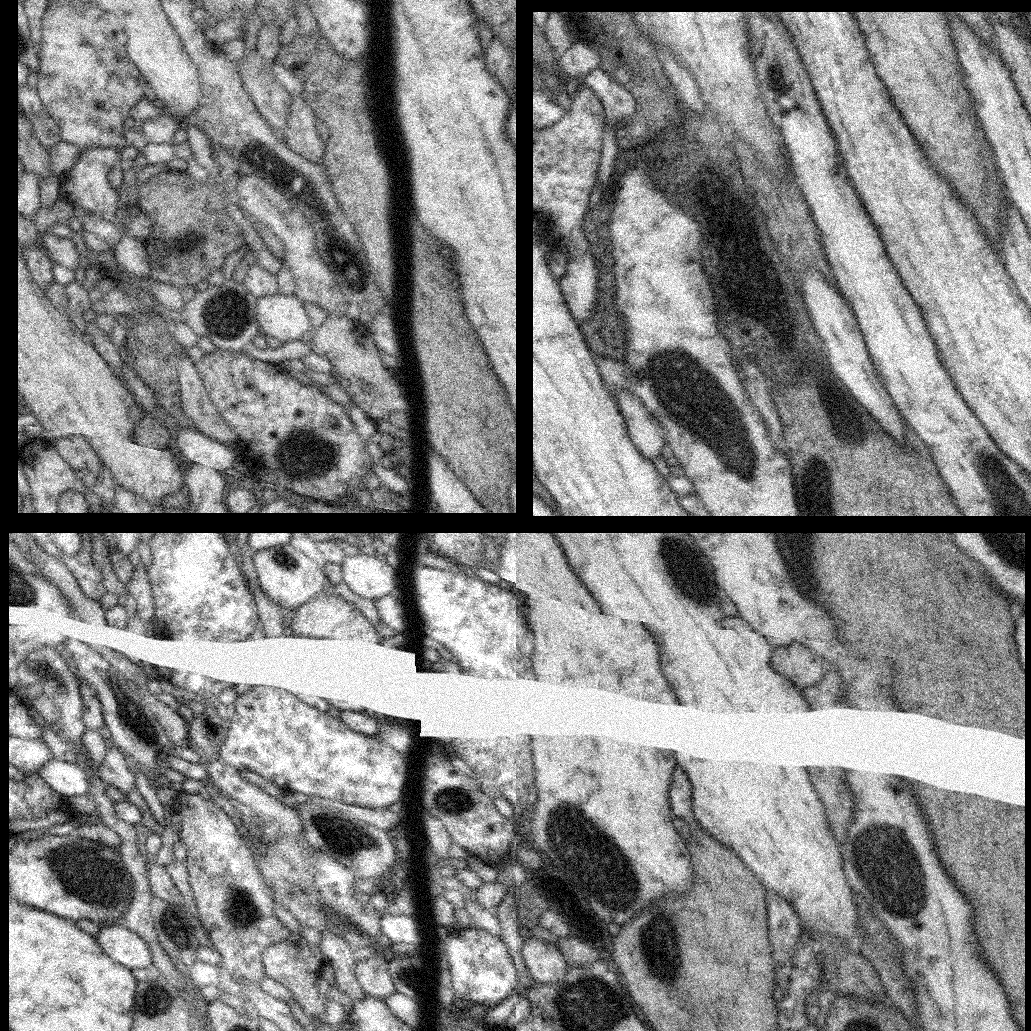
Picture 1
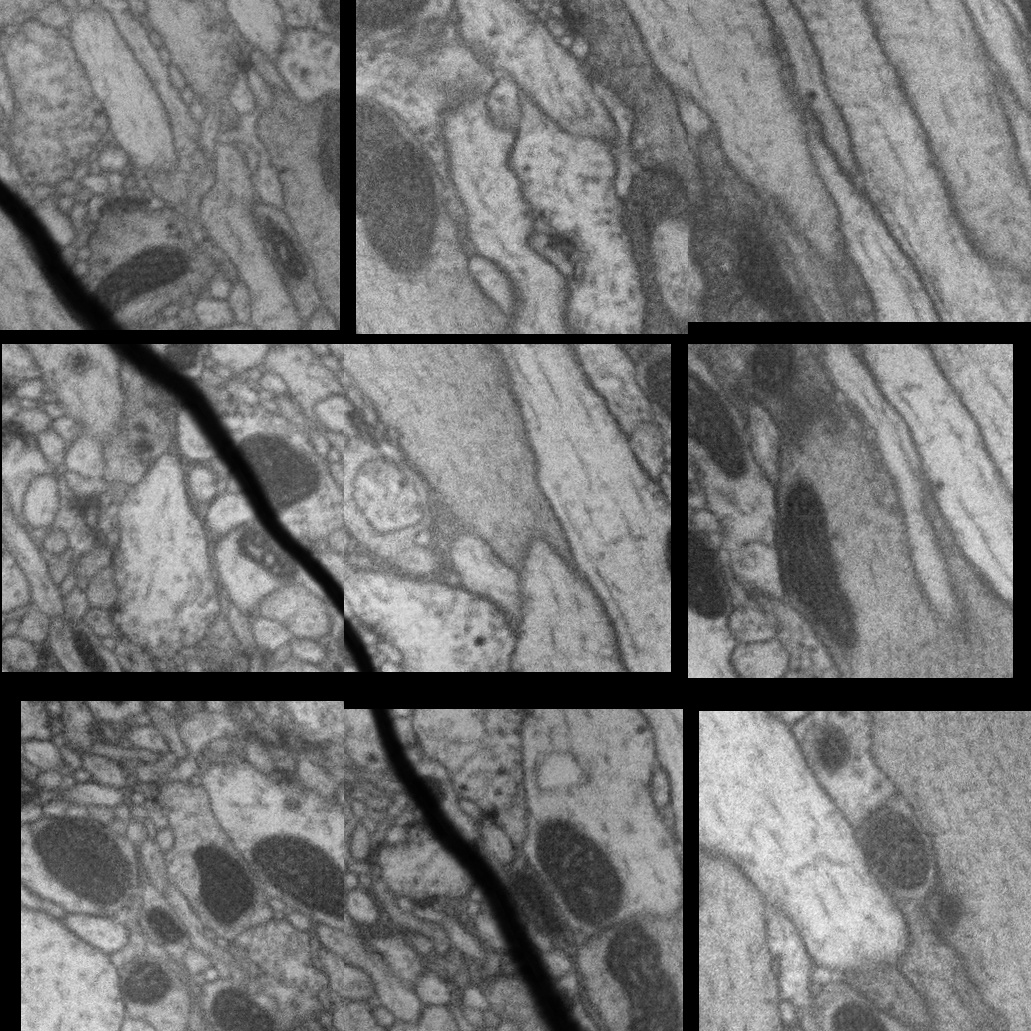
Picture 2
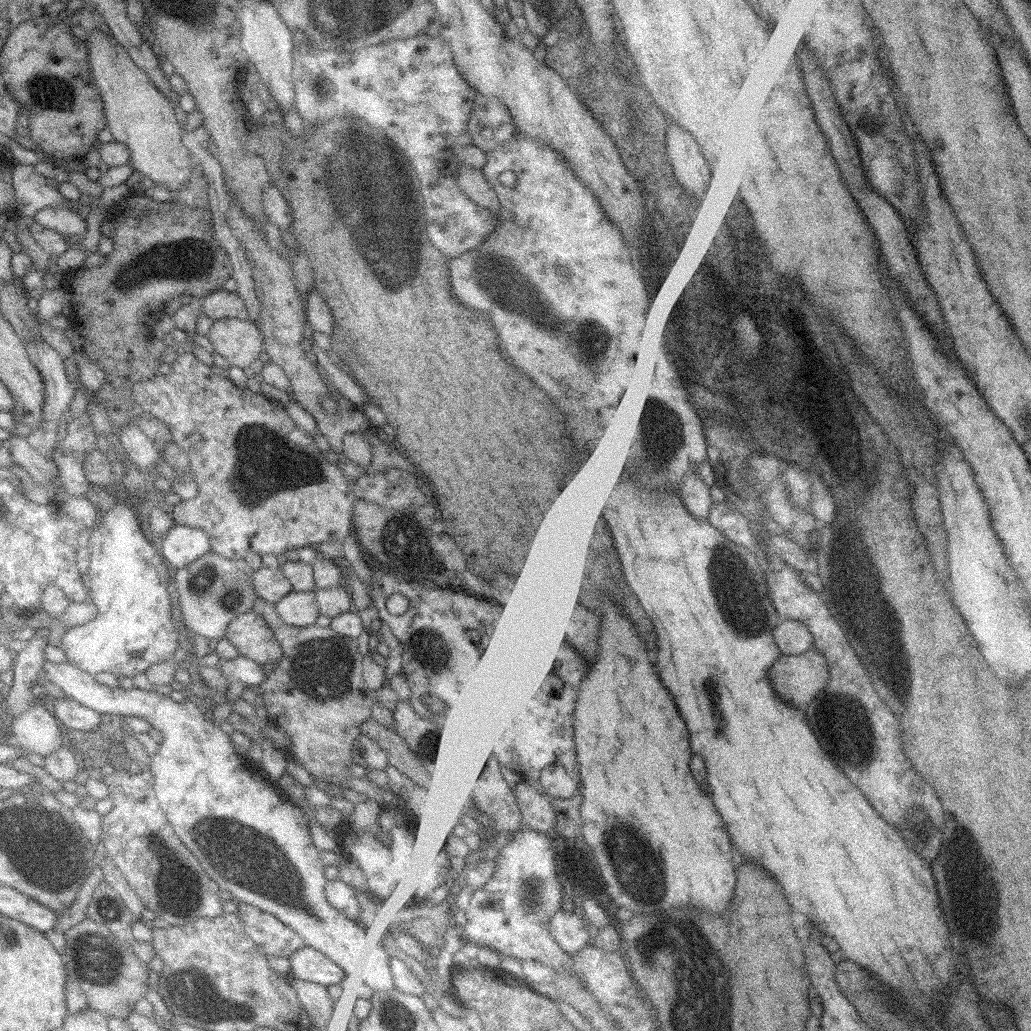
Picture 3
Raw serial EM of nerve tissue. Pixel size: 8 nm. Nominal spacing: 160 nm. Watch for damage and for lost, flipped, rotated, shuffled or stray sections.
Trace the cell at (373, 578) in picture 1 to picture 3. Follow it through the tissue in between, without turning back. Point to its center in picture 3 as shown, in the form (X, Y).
(270, 584)

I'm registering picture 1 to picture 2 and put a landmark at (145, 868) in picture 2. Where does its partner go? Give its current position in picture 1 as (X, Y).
(156, 885)

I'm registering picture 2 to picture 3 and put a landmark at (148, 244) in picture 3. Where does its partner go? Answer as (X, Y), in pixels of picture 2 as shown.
(134, 252)

